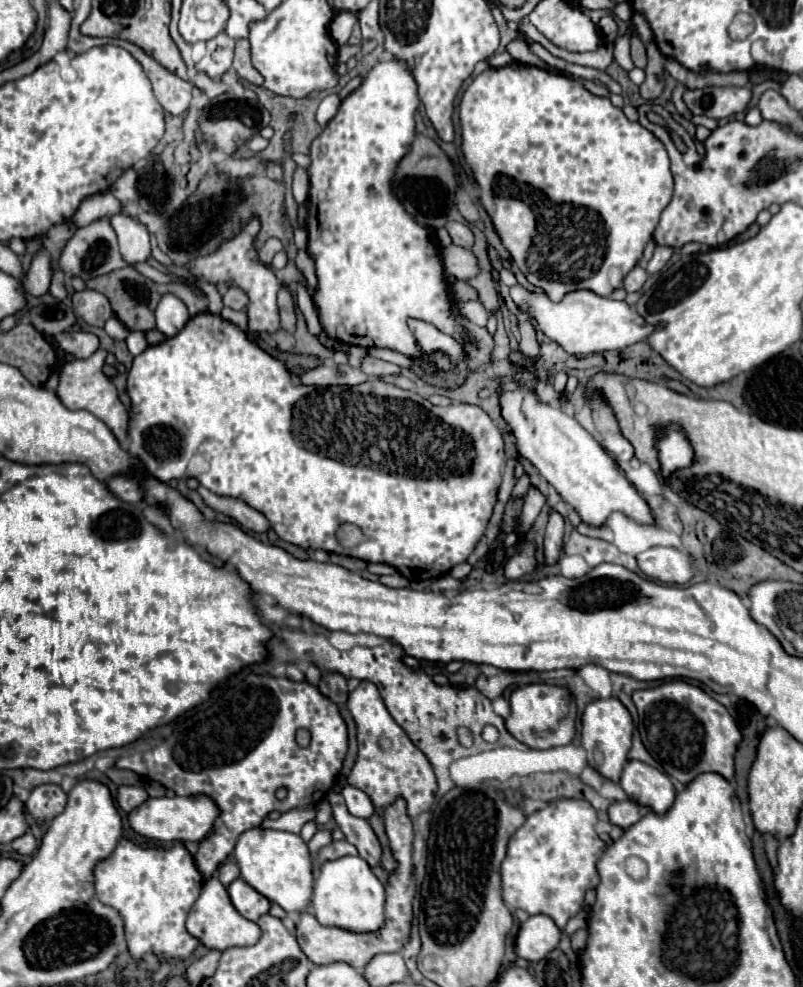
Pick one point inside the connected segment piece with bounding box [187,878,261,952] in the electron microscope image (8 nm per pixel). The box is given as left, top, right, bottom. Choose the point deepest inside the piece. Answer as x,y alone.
214,922

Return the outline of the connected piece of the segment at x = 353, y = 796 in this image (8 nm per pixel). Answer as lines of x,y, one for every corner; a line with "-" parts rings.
343,786
341,794
343,794
345,804
347,804
347,808
349,808
349,812
353,816
369,820
375,814
375,808
373,808
373,804
371,804
371,800
369,800
369,796
365,792
361,792
361,790
353,788
353,786

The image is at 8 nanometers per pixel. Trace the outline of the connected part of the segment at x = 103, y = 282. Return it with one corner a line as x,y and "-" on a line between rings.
131,266
121,268
121,270
113,270
113,272
103,274
103,276
97,276
97,278
93,278
93,280
87,280
85,284
87,284
87,288
97,290
97,292
101,292
101,294
107,296
107,300
111,302
113,314
117,316
119,322
123,322
123,326
125,326
129,332
133,332
133,330
141,330
141,332
153,330
153,326
155,326
155,316
153,316
153,314
155,314
155,306
157,306
159,298
161,298
163,294
167,294
167,292
177,294
177,296
189,306
189,310
191,310
193,316
195,316
197,312
207,312
207,298
201,296
201,294
197,294
197,292
191,290
189,286
177,284
177,282
173,282
173,284
157,284
157,282
145,278
143,274
139,274
139,272
137,272
135,268
131,268

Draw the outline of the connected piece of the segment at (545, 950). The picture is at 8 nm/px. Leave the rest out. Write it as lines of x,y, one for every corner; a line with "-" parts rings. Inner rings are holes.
537,914
521,924
515,940
515,952
519,958
537,962
557,948
559,938
561,930
555,926
555,922
545,914

